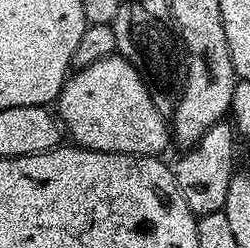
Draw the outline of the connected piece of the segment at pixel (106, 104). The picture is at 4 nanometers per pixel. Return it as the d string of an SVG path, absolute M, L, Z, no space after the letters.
M113 53L108 58L97 60L89 64L89 68L74 71L63 83L63 90L57 99L57 117L72 143L83 147L85 150L100 150L110 154L139 154L143 158L162 155L167 141L172 141L173 135L169 129L168 119L164 111L159 109L156 95L148 85L142 74L133 64L129 64L118 53Z

